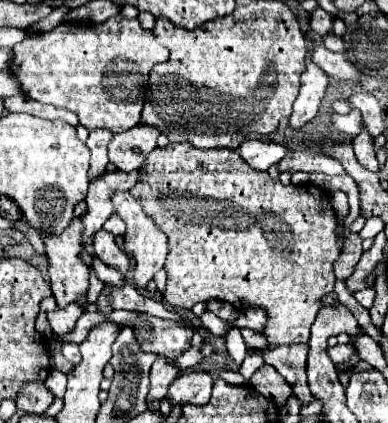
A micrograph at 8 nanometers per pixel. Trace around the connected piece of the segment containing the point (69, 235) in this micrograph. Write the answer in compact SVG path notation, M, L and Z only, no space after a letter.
M74 218L70 222L70 226L60 234L60 236L44 236L44 244L46 244L46 256L50 260L50 284L52 284L52 292L56 298L58 308L66 308L72 302L80 302L82 298L86 298L90 282L88 282L88 266L78 258L78 254L84 250L82 242L80 242L80 234L82 234L82 224L78 218Z

